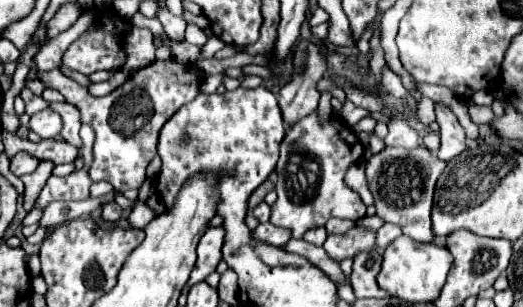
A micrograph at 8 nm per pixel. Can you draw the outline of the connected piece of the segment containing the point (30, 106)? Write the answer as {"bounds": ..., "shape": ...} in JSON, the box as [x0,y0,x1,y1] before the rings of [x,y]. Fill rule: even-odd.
{"bounds":[21,87,49,115],"shape":[[[23,87],[21,97],[23,97],[23,101],[25,101],[25,113],[27,113],[27,115],[33,115],[33,113],[37,113],[37,111],[43,111],[43,109],[49,105],[43,97],[33,95],[27,87]]]}

